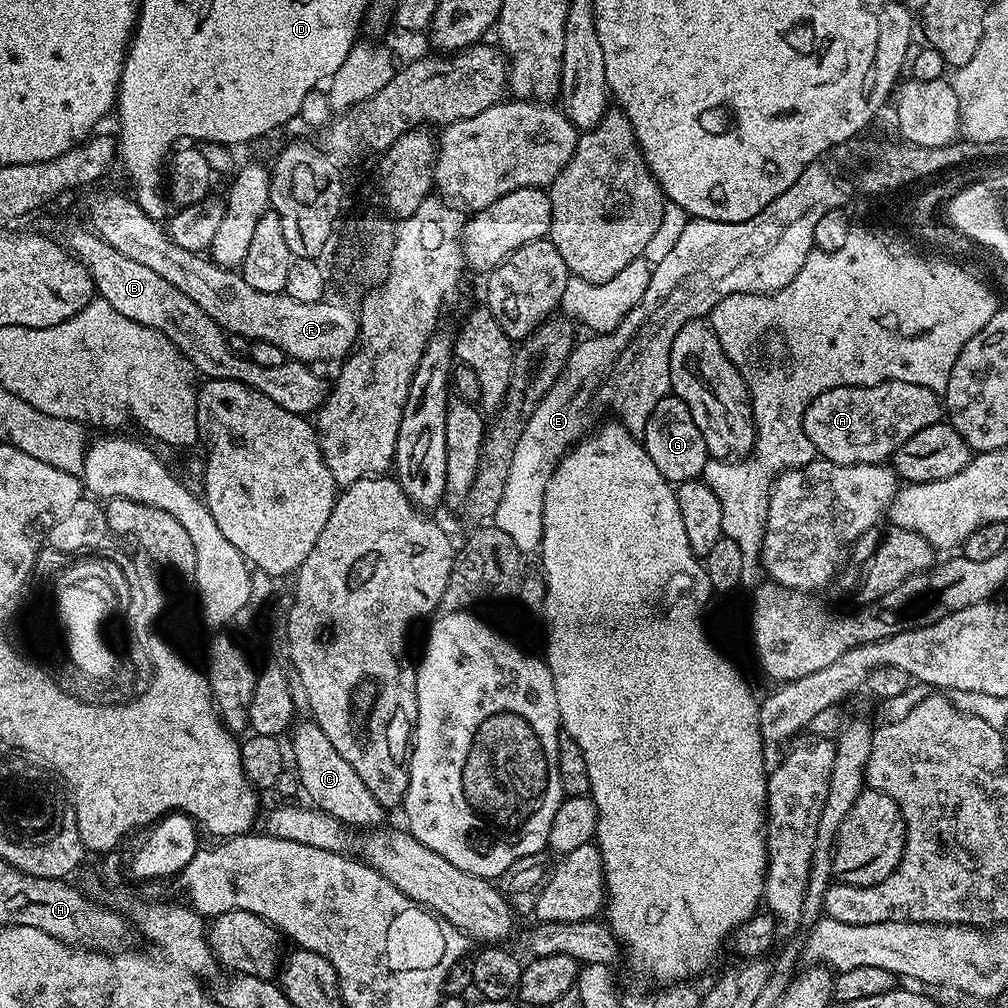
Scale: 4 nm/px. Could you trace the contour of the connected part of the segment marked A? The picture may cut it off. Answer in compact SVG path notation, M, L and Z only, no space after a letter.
M901 380L865 388L842 386L826 390L804 412L806 438L823 459L835 464L879 464L896 448L942 416L942 400L929 388Z

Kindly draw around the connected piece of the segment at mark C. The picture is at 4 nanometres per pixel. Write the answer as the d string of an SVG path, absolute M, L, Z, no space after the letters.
M315 722L308 724L297 723L291 729L292 752L290 748L290 760L296 763L296 772L300 775L300 784L304 787L304 792L309 796L311 803L317 808L326 810L326 814L334 814L342 823L351 826L353 829L364 828L363 830L372 830L380 824L386 816L386 810L366 790L366 782L354 774L354 766L334 750L330 738L322 734L322 730Z

